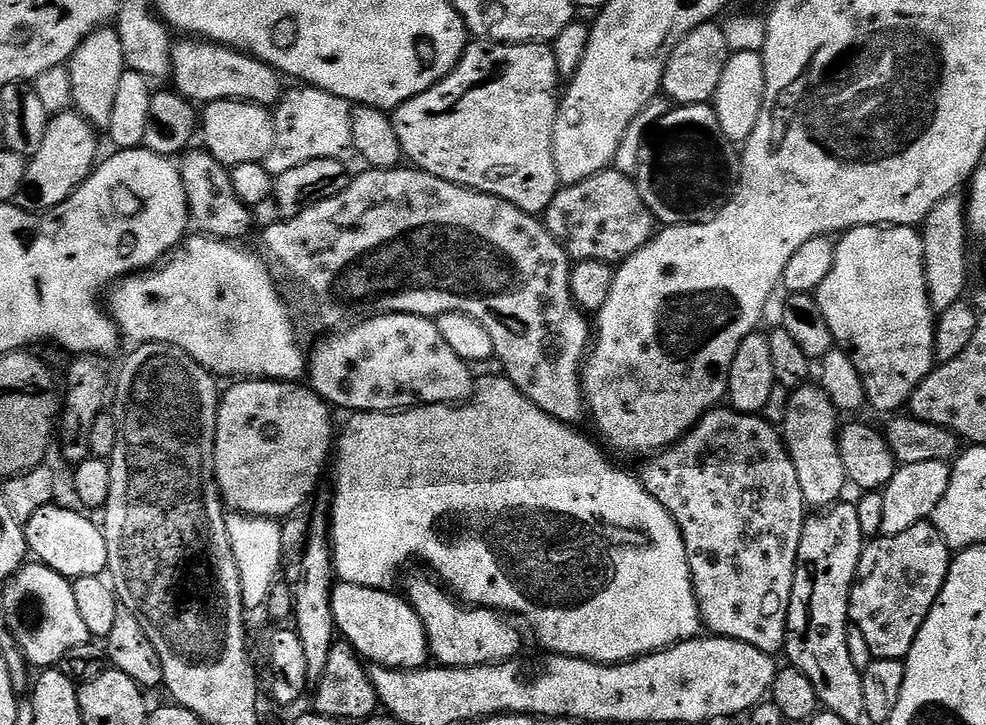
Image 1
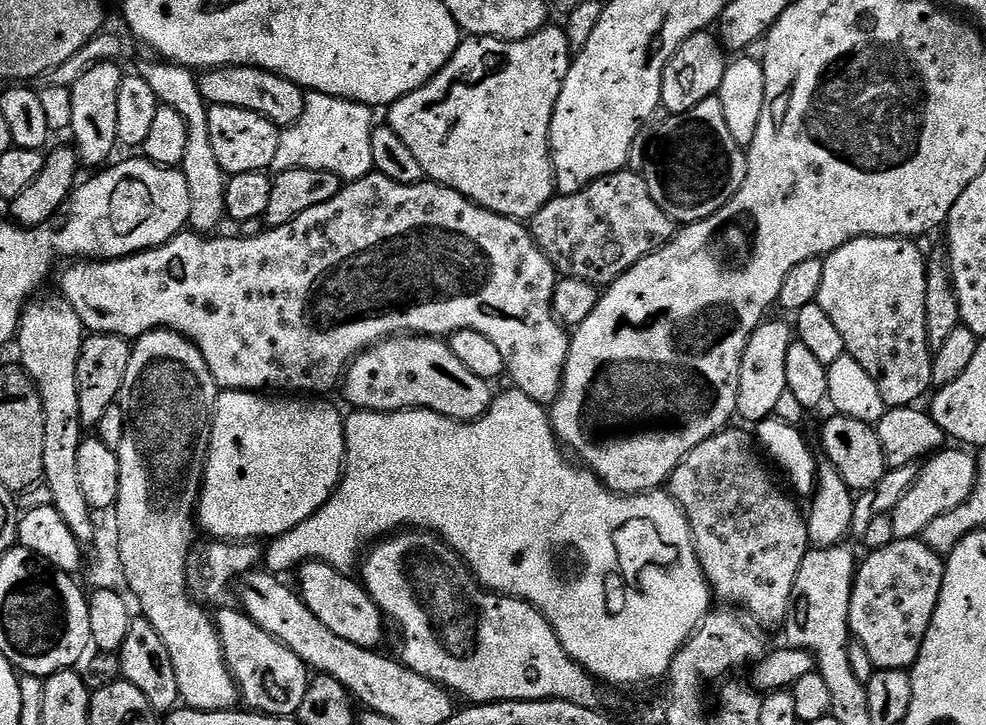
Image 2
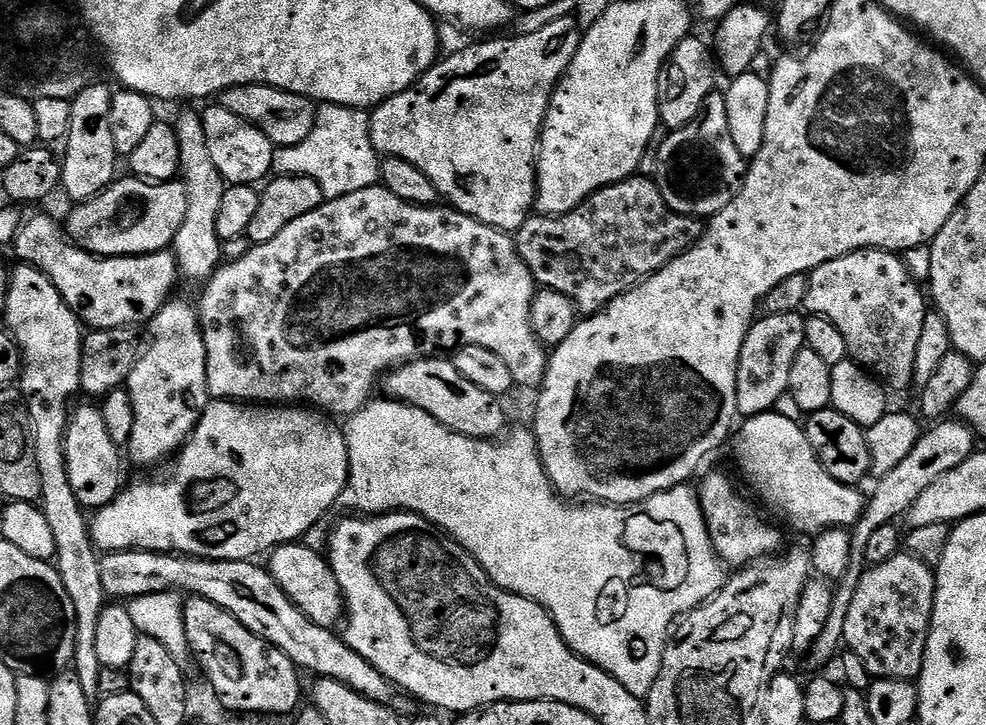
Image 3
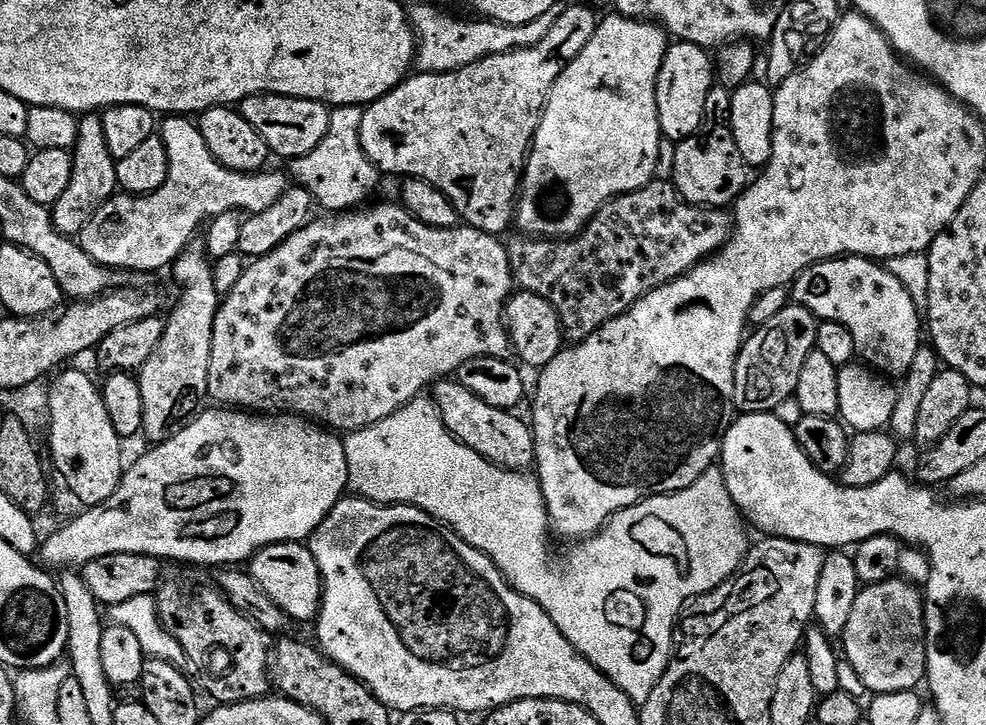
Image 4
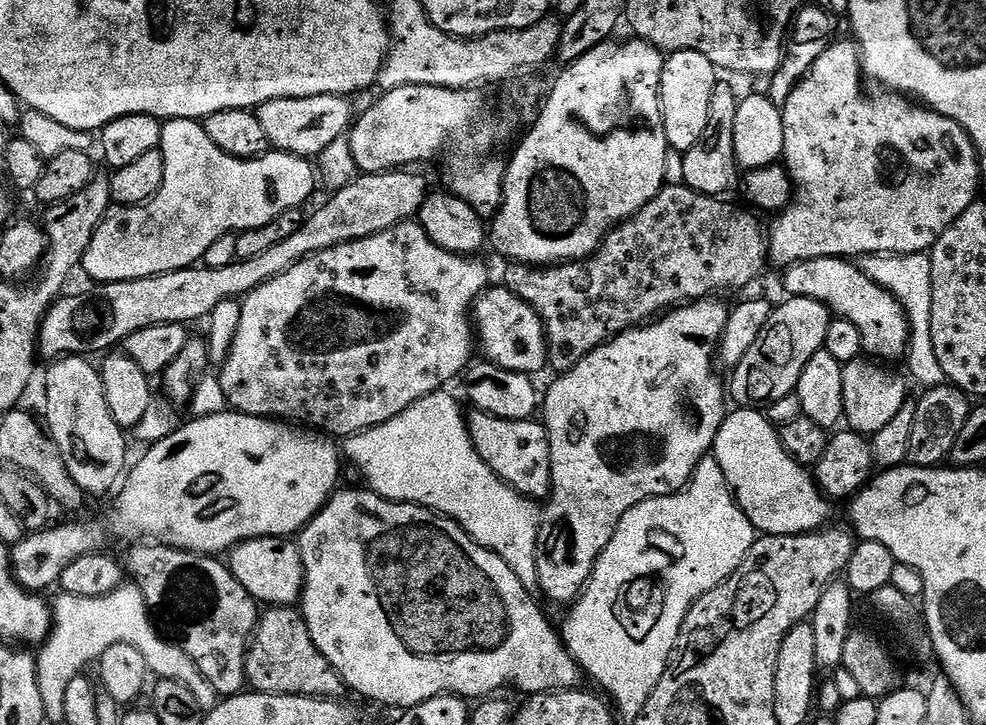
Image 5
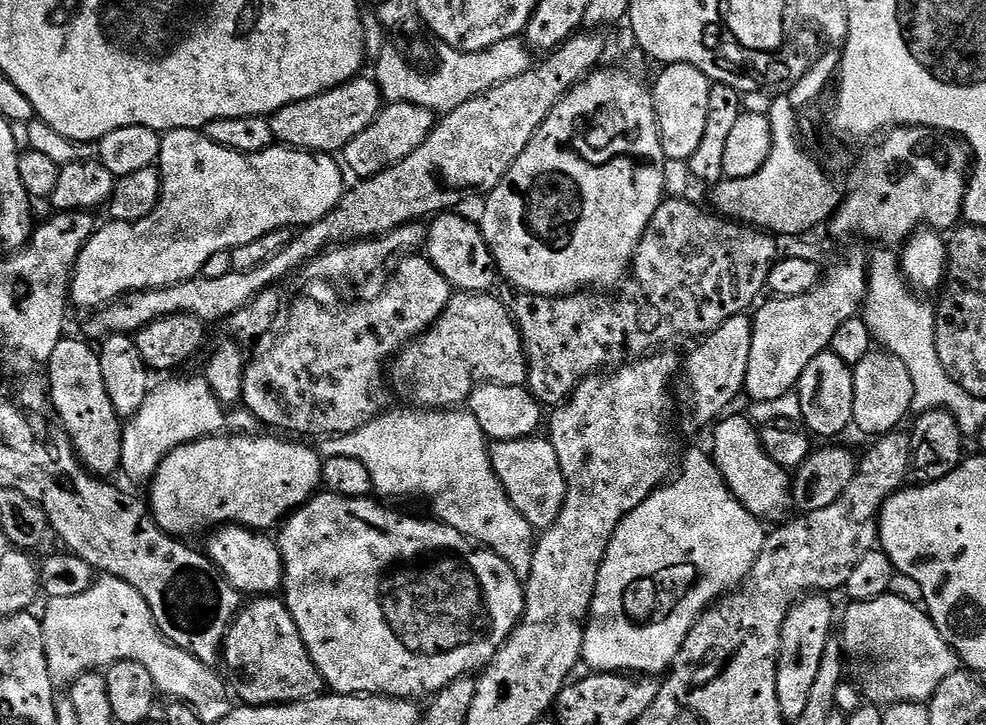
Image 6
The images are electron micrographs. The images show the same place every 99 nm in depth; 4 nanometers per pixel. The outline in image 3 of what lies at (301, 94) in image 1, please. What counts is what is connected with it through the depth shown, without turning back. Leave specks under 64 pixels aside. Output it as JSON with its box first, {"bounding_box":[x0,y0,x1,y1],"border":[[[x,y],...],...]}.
{"bounding_box":[272,104,382,199],"border":[[[323,104],[317,109],[314,130],[305,142],[277,149],[272,172],[278,176],[310,177],[322,187],[327,199],[344,197],[357,190],[375,187],[380,181],[382,160],[372,142],[371,115],[364,110],[344,108],[339,104]]]}

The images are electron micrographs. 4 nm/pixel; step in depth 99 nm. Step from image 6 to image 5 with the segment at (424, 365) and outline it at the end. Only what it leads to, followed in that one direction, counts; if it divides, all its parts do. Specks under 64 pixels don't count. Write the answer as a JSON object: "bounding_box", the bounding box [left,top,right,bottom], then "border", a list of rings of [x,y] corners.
{"bounding_box":[474,286,549,374],"border":[[[489,286],[476,299],[474,305],[474,332],[478,337],[478,348],[484,351],[483,359],[490,364],[496,364],[506,370],[515,372],[527,372],[537,374],[543,368],[549,367],[548,339],[544,333],[544,324],[540,321],[540,315],[529,304],[518,298],[509,288],[503,286]]]}

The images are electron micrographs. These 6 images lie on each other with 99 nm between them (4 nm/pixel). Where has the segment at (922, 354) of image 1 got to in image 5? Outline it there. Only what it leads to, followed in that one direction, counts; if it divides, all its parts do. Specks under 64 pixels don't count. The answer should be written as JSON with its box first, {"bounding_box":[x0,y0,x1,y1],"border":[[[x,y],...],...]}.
{"bounding_box":[783,258,908,362],"border":[[[814,258],[806,262],[787,265],[783,269],[784,288],[792,298],[817,300],[827,306],[829,312],[846,322],[858,326],[862,334],[862,346],[869,357],[880,362],[905,359],[908,351],[908,319],[904,307],[878,282],[866,278],[862,270],[851,259]]]}

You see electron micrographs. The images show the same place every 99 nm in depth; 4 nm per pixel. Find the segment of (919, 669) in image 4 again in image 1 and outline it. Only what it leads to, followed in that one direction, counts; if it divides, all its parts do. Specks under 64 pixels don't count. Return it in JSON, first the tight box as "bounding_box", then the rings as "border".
{"bounding_box":[848,522,954,660],"border":[[[930,522],[910,526],[897,536],[869,539],[860,555],[850,590],[848,619],[866,637],[873,660],[902,660],[910,654],[922,622],[930,614],[948,577],[954,553]]]}

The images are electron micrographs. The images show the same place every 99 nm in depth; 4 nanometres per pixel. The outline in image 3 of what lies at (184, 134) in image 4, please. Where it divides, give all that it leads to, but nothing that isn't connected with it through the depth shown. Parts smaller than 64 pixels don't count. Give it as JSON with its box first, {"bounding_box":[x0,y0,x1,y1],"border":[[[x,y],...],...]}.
{"bounding_box":[66,178,188,256],"border":[[[117,178],[104,189],[100,195],[84,204],[73,207],[72,217],[66,224],[66,232],[73,244],[79,244],[87,252],[98,256],[144,256],[148,252],[165,251],[175,241],[178,230],[182,226],[182,218],[186,218],[188,209],[188,191],[180,182],[149,182],[139,178]]]}

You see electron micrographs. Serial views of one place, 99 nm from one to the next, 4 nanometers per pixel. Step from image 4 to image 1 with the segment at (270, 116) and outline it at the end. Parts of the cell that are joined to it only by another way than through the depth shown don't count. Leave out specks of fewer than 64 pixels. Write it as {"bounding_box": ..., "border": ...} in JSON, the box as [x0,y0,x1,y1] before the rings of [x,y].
{"bounding_box":[170,38,282,106],"border":[[[180,38],[172,45],[170,80],[175,91],[203,106],[219,100],[241,100],[247,104],[276,106],[282,97],[281,73],[256,57],[203,38]]]}

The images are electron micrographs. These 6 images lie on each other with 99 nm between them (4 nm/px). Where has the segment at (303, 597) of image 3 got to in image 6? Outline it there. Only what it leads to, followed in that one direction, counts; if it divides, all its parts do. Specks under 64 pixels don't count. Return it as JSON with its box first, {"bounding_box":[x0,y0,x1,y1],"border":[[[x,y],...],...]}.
{"bounding_box":[206,524,284,598],"border":[[[229,524],[221,526],[211,533],[208,540],[206,554],[220,567],[220,572],[229,582],[232,583],[245,597],[259,598],[261,596],[271,596],[279,593],[284,587],[284,563],[280,553],[280,545],[271,535],[260,530],[242,528],[239,524]]]}

